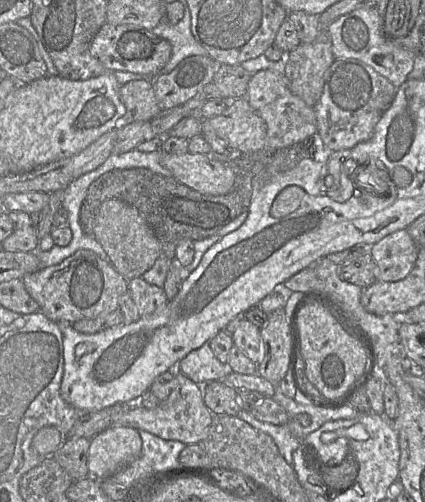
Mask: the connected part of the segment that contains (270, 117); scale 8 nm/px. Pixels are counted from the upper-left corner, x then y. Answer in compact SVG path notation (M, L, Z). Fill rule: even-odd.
M284 61L274 62L272 68L252 74L245 96L253 110L266 123L266 152L286 148L318 134L315 109L290 90L283 74L283 64Z

